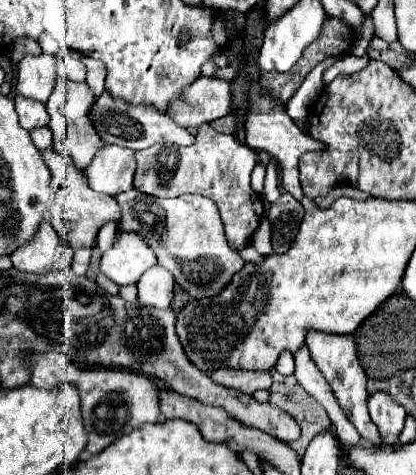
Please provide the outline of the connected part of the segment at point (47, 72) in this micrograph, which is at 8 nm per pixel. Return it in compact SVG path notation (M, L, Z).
M26 55L18 65L16 95L46 103L54 89L56 73L54 55Z

